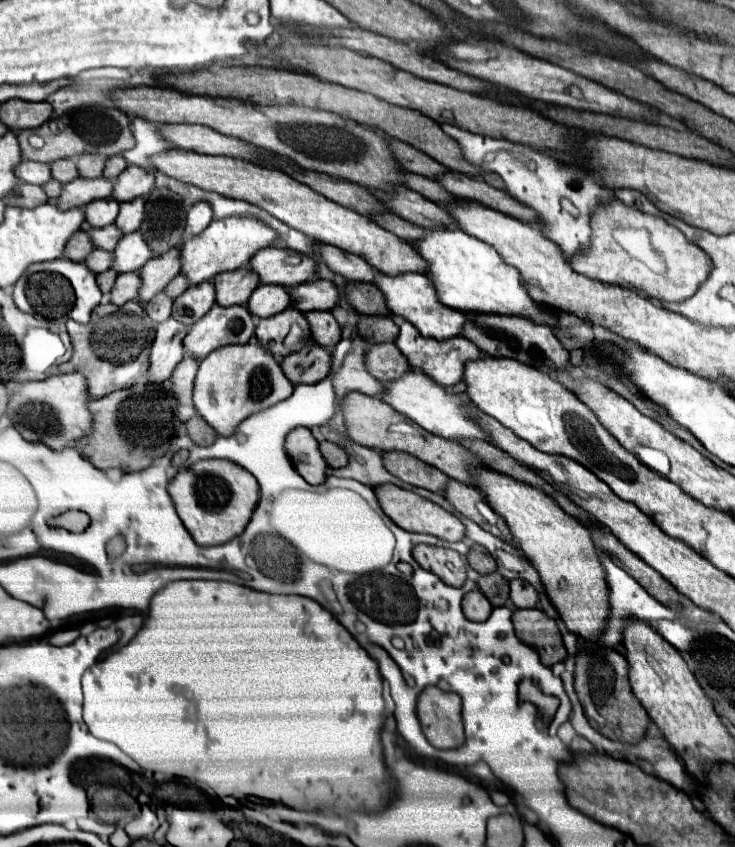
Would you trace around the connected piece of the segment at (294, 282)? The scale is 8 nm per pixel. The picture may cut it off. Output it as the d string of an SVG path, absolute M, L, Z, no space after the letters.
M264 248L256 252L250 260L250 268L264 284L280 284L286 288L298 286L316 276L314 258L282 248Z

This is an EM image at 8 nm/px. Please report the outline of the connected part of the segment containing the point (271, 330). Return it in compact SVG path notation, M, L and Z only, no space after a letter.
M288 306L284 312L280 312L272 318L260 320L256 326L256 338L274 356L284 356L284 354L288 354L288 350L282 346L282 340L286 338L288 330L294 322L298 322L304 330L308 330L308 322L306 322L304 314L300 310L296 310L294 306Z

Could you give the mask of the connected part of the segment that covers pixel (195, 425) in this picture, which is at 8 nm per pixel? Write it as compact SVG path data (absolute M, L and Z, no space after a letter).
M198 414L186 422L186 428L188 428L188 436L200 446L210 446L218 438L216 430Z

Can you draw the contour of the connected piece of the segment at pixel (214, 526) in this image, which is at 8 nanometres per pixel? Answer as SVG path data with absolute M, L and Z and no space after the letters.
M200 460L182 468L168 484L176 512L198 546L218 546L240 536L258 504L256 478L228 460Z

